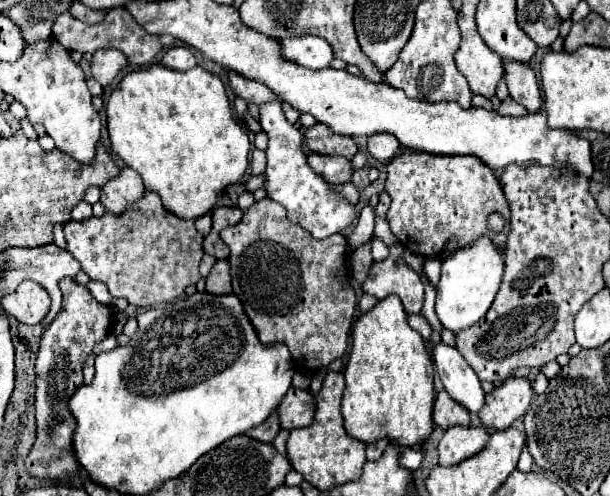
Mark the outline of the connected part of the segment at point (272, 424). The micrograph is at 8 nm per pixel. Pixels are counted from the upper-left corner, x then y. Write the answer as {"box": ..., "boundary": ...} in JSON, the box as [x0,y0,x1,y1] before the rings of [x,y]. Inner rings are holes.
{"box":[245,412,281,442],"boundary":[[[273,412],[263,424],[259,424],[259,428],[255,426],[255,428],[247,430],[245,434],[247,434],[249,438],[259,440],[259,442],[271,442],[279,430],[281,430],[281,428],[279,428],[279,418],[277,418],[277,412]]]}

